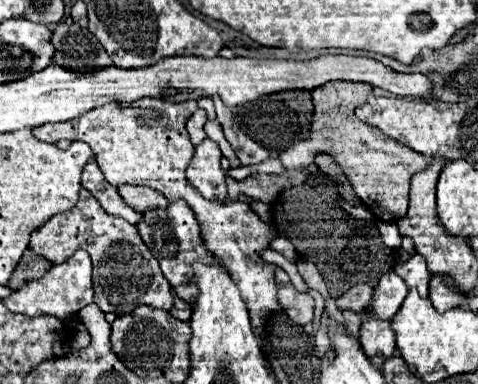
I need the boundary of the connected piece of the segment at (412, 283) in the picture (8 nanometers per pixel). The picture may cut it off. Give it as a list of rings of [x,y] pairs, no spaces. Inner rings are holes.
[[[417,253],[413,255],[409,261],[405,263],[397,263],[395,265],[395,271],[399,273],[399,277],[407,283],[409,289],[417,289],[421,297],[427,297],[429,293],[429,279],[431,279],[431,273],[427,271],[427,265],[423,261],[423,257]]]

